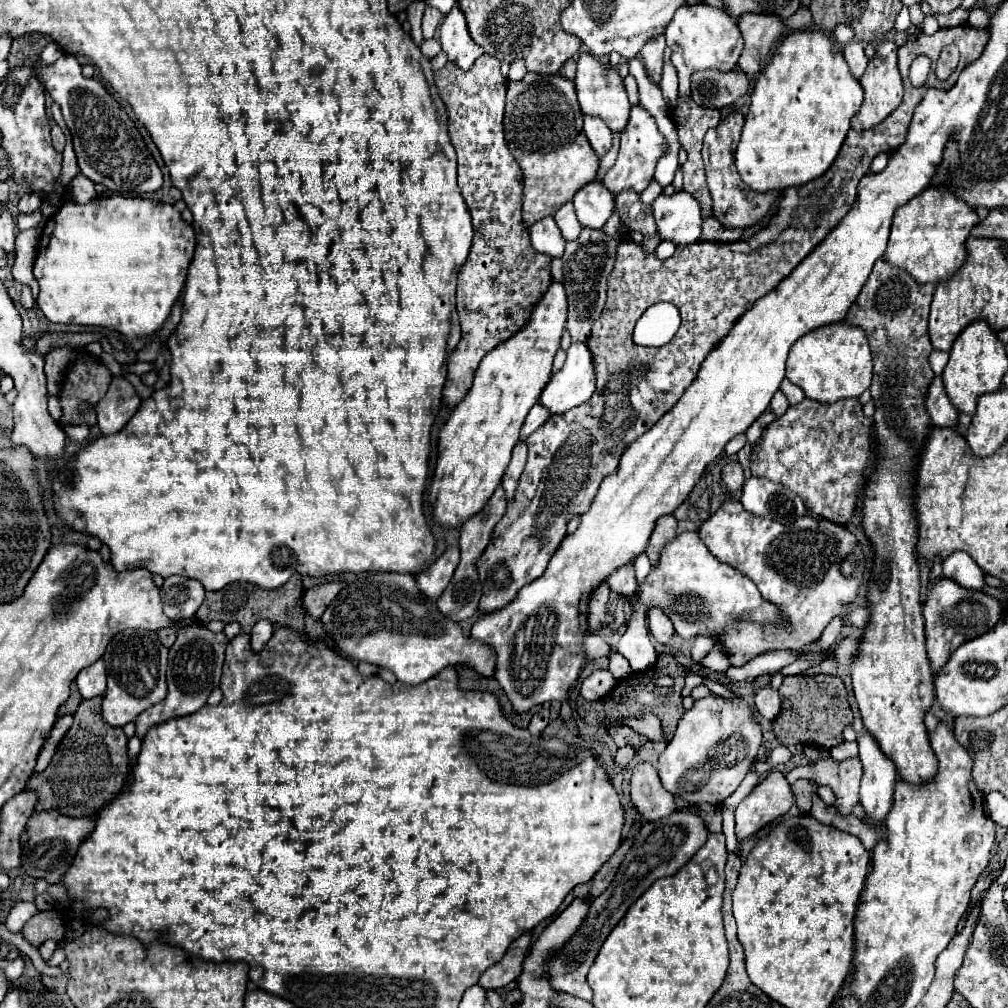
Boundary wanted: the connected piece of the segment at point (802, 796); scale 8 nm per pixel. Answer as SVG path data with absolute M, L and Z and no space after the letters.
M799 779L791 787L799 809L802 812L809 813L812 806L812 795L817 791L818 785L806 779Z

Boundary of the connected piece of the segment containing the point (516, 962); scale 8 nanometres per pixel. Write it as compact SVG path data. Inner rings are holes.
M526 931L526 935L520 935L506 951L504 959L500 963L496 963L494 967L490 967L478 981L478 985L482 985L484 989L502 989L508 983L512 983L520 971L522 971L522 961L528 953L532 941L532 931Z

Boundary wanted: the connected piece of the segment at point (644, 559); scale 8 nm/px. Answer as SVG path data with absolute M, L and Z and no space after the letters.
M642 553L634 560L634 570L637 583L641 583L651 571L651 563L645 553Z

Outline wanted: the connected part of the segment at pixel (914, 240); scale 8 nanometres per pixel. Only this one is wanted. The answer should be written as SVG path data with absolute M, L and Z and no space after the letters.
M928 187L896 209L884 259L892 267L904 269L920 285L948 281L964 263L964 241L976 223L978 215L974 209L950 195L946 189Z

